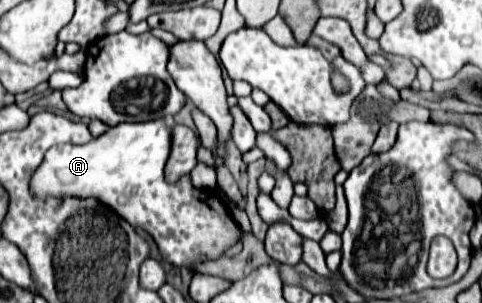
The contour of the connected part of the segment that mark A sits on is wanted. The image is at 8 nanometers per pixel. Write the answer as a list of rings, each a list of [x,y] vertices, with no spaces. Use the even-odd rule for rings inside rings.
[[[170,118],[120,123],[84,146],[54,146],[34,172],[30,188],[36,196],[98,198],[132,226],[144,228],[156,240],[162,258],[170,264],[190,268],[198,258],[218,258],[226,248],[238,242],[242,230],[232,220],[216,190],[209,194],[205,192],[209,189],[194,189],[190,175],[185,191],[166,184],[164,166],[172,148],[172,126],[174,122]]]

